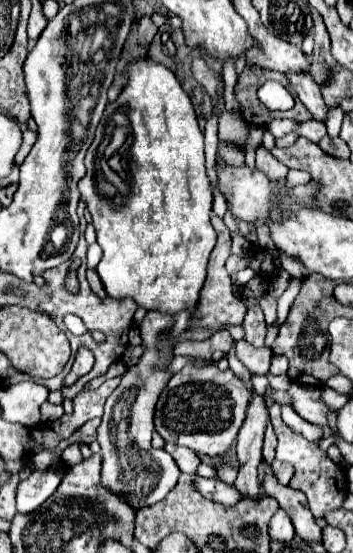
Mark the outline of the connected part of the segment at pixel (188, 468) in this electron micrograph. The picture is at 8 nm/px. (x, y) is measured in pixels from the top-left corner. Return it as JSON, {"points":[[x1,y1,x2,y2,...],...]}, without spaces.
{"points":[[166,443,164,449,174,457,174,461,178,463,178,469,180,469,182,473,194,475,194,473,198,471,198,467,200,467,202,461,200,461,200,457,198,457,192,449,180,447,180,445,170,445,170,443]]}

